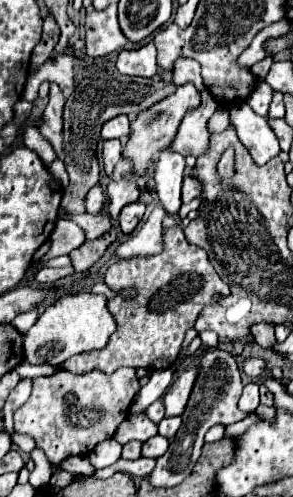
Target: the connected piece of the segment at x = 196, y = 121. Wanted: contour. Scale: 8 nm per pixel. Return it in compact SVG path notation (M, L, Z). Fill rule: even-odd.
M207 89L201 93L201 105L197 109L189 109L177 129L177 135L171 143L171 151L199 157L209 147L209 131L207 121L219 107L219 101L215 101L213 93L207 93Z

